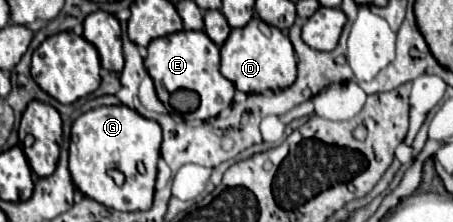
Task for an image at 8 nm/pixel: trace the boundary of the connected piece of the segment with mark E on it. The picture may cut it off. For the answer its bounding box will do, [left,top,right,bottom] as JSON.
[145,30,235,120]

